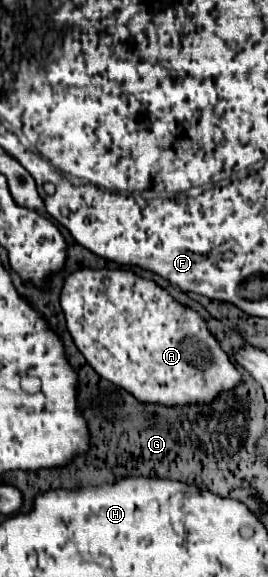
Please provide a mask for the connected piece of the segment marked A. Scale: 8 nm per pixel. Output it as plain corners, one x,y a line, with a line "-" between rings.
83,268
83,270
77,270
73,274
67,276
65,284
63,284
63,290
61,290
61,306
63,306
63,312
65,312
65,318
67,318
67,328
77,344
77,348
81,350
81,354
85,356
85,360
93,366
93,370
103,376
105,380
129,390
137,400
141,402
161,402
161,404
167,404
167,406
185,406
185,404
209,404
219,392
223,390
233,390
239,382
241,382
241,374
237,372
235,364
231,362
231,358
221,350
221,346
217,344
215,336
209,332
209,328
205,326
203,318
193,312
191,308
187,306
181,306
177,304
163,288
159,288
155,282
151,280
145,280
145,278
139,278
137,274
133,272
125,272
125,270
91,270
91,268

